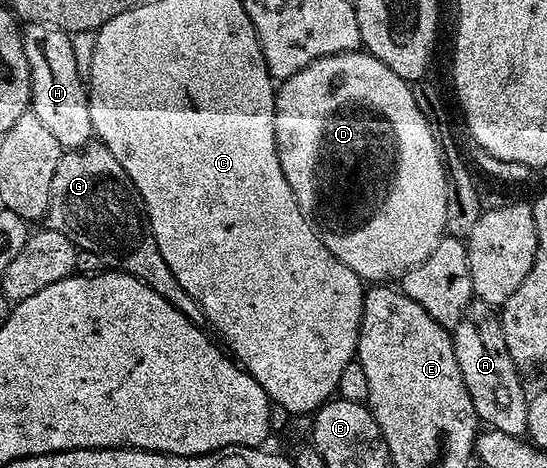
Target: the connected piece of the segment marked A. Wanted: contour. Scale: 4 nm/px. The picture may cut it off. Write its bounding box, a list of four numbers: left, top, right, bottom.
[450,299,530,437]

